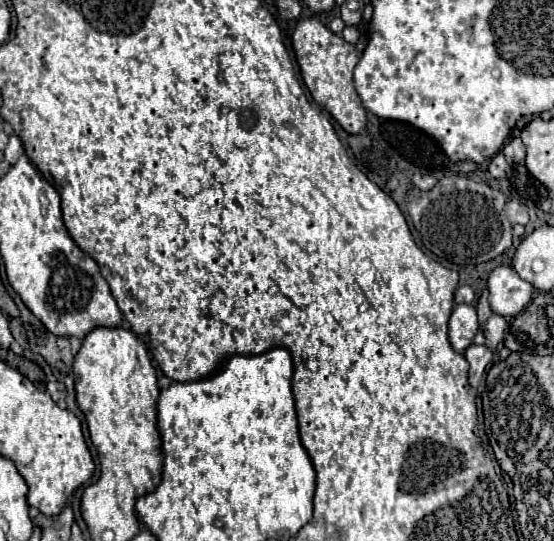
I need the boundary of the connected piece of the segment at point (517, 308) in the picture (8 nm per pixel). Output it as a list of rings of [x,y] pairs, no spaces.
[[[511,264],[495,268],[487,280],[487,288],[491,310],[505,318],[519,314],[533,296],[533,286],[523,280]]]

